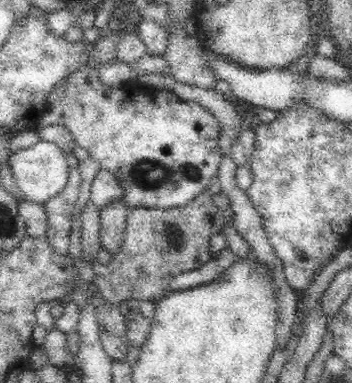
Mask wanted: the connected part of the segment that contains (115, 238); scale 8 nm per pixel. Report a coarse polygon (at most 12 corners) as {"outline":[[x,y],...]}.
{"outline":[[128,207],[100,212],[100,244],[111,258],[124,246]]}

